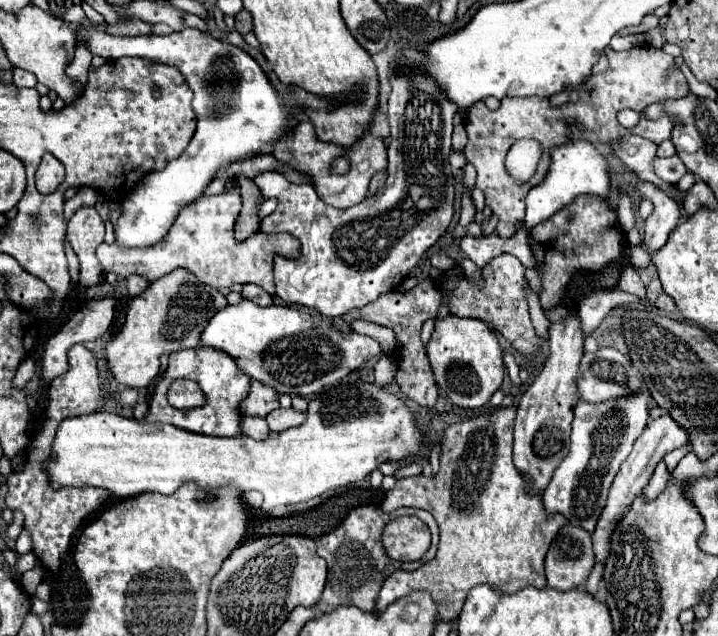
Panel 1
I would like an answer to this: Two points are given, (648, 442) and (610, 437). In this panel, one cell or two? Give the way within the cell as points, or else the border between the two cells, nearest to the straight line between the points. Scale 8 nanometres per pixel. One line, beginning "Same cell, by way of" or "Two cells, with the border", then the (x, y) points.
Two cells, with the border (600, 516), (605, 508), (608, 492), (615, 475), (619, 472), (625, 459), (631, 454), (635, 441), (643, 434), (645, 427), (651, 422), (651, 419)

